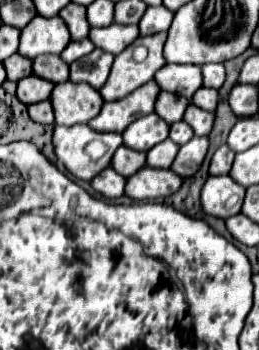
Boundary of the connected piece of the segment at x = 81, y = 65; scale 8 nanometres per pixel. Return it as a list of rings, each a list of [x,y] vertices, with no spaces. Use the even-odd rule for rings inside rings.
[[[93,50],[85,58],[79,58],[69,66],[69,80],[71,82],[87,82],[93,88],[101,88],[109,76],[113,54],[107,54],[103,50]]]

